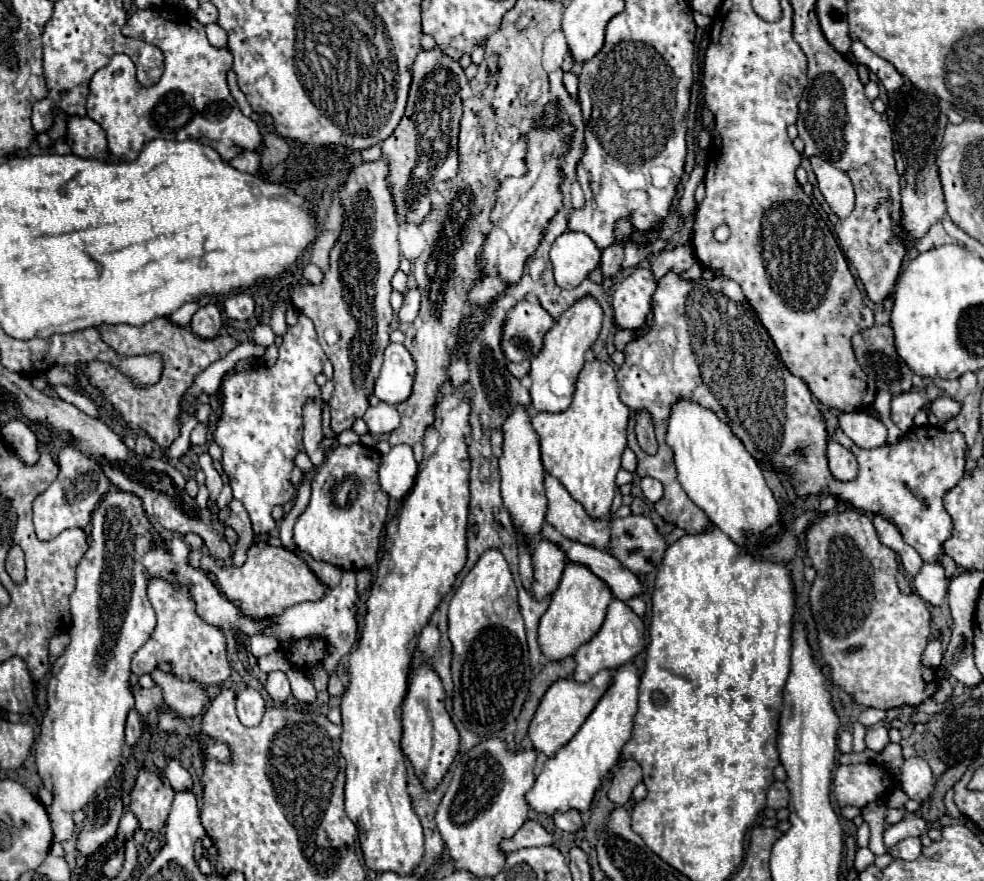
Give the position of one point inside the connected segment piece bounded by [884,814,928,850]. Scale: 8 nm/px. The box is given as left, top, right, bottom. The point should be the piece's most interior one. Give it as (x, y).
(910, 825)

